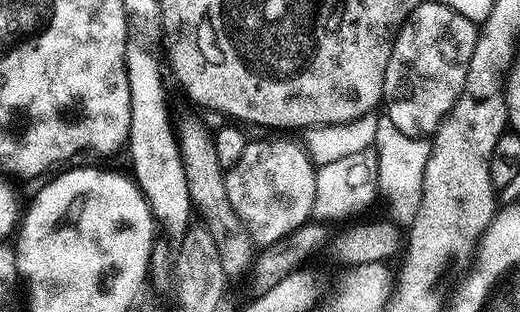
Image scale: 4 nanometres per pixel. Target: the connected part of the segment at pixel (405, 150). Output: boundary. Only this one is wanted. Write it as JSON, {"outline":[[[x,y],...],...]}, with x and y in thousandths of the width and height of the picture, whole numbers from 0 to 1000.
{"outline":[[[742,362],[729,365],[727,381],[717,465],[729,522],[725,622],[729,641],[738,644],[742,657],[744,705],[762,728],[781,734],[792,721],[812,644],[812,574],[831,458],[825,442],[798,442],[773,429]]]}

